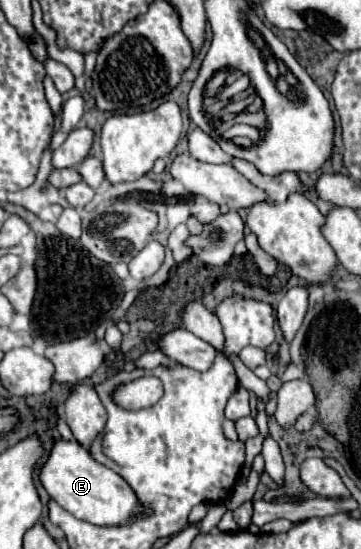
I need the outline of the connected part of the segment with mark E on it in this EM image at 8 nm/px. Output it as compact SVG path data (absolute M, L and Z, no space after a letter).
M59 441L53 445L47 463L39 475L43 487L65 511L73 517L89 521L99 527L115 527L115 525L131 525L139 517L149 517L153 513L151 507L143 507L129 487L129 483L117 475L113 469L97 463L91 453L79 445L77 441Z

